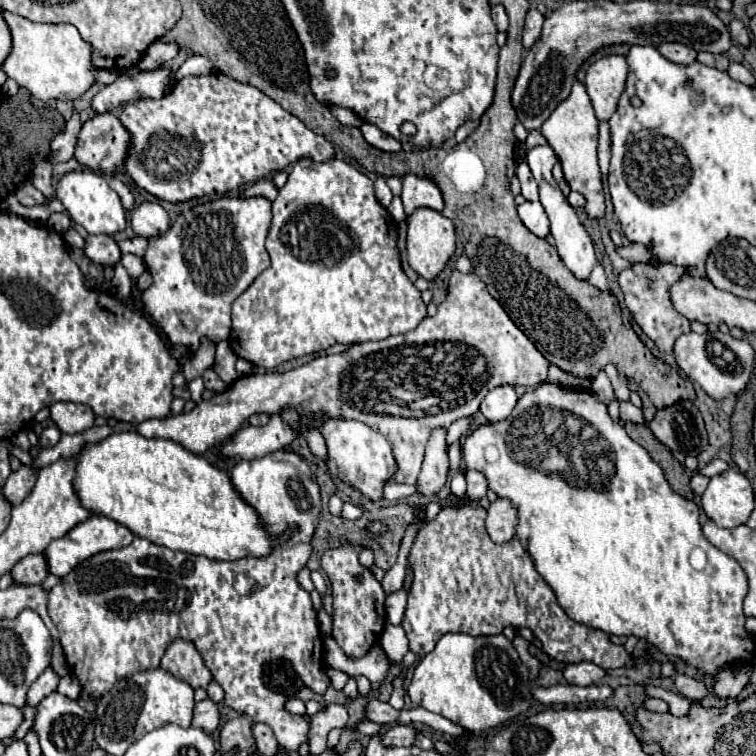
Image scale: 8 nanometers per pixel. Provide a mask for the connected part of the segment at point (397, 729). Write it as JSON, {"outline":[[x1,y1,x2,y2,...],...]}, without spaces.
{"outline":[[391,726,385,734,381,734,381,744,387,746,387,748,393,748,393,746,411,746,413,744,413,738,415,738,415,728,409,728,409,726]]}

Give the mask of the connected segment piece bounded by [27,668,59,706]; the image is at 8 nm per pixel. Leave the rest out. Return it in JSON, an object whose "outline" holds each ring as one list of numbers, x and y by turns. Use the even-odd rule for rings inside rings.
{"outline":[[47,668,29,688,27,692,27,706,37,706,45,696,49,696,51,692,55,692,59,686,59,676]]}

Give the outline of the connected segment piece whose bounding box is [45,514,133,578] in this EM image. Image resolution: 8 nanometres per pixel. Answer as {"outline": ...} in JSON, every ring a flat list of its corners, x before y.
{"outline":[[93,514,89,520,77,524,73,530,69,530,63,538,53,540,45,554,49,554,49,572,57,574,57,576,67,576,79,562,83,562,85,558,97,554,97,552,105,552,105,550,115,550,115,548,125,548,133,542,133,532,129,528,125,528,123,524,107,518,107,516,99,516]]}

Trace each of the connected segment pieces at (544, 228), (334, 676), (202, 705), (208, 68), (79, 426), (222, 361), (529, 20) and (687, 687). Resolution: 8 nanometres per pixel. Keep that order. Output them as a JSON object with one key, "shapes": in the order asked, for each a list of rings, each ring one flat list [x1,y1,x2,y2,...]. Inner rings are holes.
{"shapes":[[[525,202,525,204,521,204,521,206,517,208,517,212,519,212,521,222,523,222,535,236,545,238,545,236,549,234,549,218,547,218,547,214,545,214,545,210,543,210,543,206,541,206,539,202,537,202,537,204]],[[327,668,327,674,331,676,331,686,333,686,335,690,341,690,341,688,347,684,347,680,349,680,349,676,347,676,345,672,337,672,337,670,333,670,333,668]],[[211,698,197,702,195,712,193,712,193,726,211,734,219,726,219,706,217,706,217,702,213,702]],[[189,56,185,60,185,64,175,72,175,78,183,78,183,76,201,76,201,74,211,74,215,72,213,64,209,58,205,56]],[[55,402,49,406,51,420,57,424,57,428,63,434,77,434,85,432,93,426,95,414,89,410,89,406,73,404,73,402]],[[227,340,217,342,217,356,215,356,213,370,217,372,217,376,219,376,225,384,233,384,233,382,237,380,235,360,237,360,237,356,235,356,233,350,229,348,229,342,227,342]],[[529,10,527,18,525,18,525,30,523,30,523,46,529,50,535,40,541,34,541,26,543,26,543,14,539,10]],[[679,676,679,680,677,680,677,690,679,690,683,696,695,698,695,700,699,700,699,698,703,698,703,696,707,694,705,684,699,682,699,680,695,680,695,678,691,678,691,676]]]}

